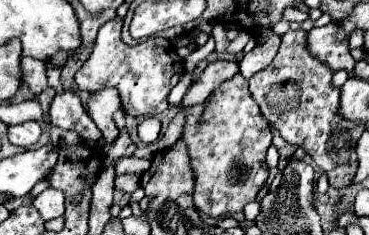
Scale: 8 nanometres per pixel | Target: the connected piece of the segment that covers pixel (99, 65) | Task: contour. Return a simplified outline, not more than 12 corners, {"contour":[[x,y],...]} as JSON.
{"contour":[[120,17],[100,27],[76,73],[90,93],[116,87],[128,115],[154,117],[186,73],[176,47],[120,39]]}

